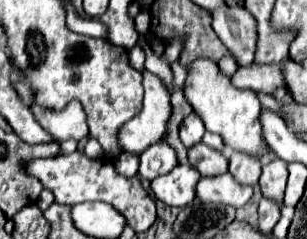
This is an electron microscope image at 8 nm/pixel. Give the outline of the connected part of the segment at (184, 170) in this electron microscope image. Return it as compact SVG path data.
M177 166L165 176L159 176L151 182L151 190L157 200L163 200L167 206L187 206L195 198L195 184L201 180L201 174L193 166Z

